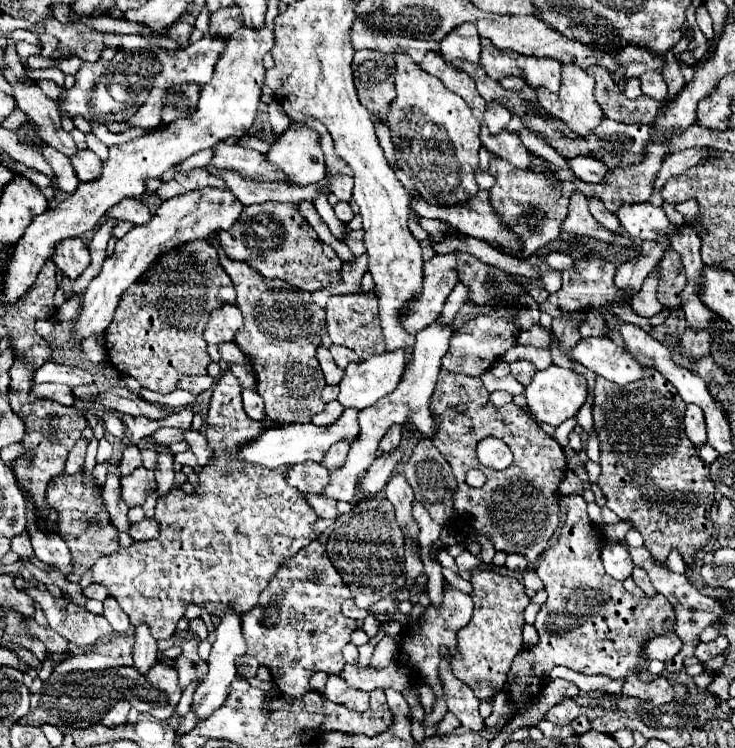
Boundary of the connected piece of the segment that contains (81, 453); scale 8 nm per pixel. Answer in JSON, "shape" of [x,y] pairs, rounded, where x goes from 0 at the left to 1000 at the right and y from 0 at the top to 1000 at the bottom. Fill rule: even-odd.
{"shape":[[[107,587],[107,590],[102,592],[102,600],[94,606],[91,624],[88,624],[88,632],[91,632],[91,635],[105,635],[105,632],[113,630],[116,603],[118,603],[118,590],[116,590],[116,587]]]}

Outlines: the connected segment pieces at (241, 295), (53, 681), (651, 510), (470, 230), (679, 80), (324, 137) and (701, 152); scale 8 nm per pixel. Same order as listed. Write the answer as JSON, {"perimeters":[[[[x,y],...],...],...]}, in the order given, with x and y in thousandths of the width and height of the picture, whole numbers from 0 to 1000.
{"perimeters":[[[[298,338],[298,346],[320,381],[322,408],[331,418],[331,437],[322,443],[320,459],[341,477],[344,493],[352,499],[350,525],[361,533],[361,552],[377,568],[420,566],[442,544],[437,536],[442,507],[431,483],[437,443],[442,440],[442,413],[423,402],[420,389],[396,384],[382,373],[361,373],[336,352],[314,349],[309,341]]],[[[219,886],[205,892],[203,902],[192,902],[189,897],[181,897],[181,892],[159,892],[156,897],[97,897],[94,902],[67,905],[59,913],[59,921],[42,929],[39,956],[34,956],[26,969],[118,975],[135,967],[143,951],[148,951],[148,945],[165,934],[176,934],[189,953],[211,956],[211,961],[230,961],[238,953],[246,926],[249,921],[244,916],[241,897],[235,892],[219,892]]],[[[878,501],[872,512],[850,517],[812,504],[807,533],[807,560],[818,590],[818,635],[812,648],[826,664],[826,678],[837,683],[845,697],[856,697],[861,707],[875,715],[878,731],[891,753],[905,755],[913,734],[921,734],[932,750],[932,771],[943,777],[946,739],[962,729],[970,713],[965,680],[970,675],[973,648],[965,638],[965,624],[956,619],[948,598],[943,598],[932,579],[929,555],[932,539],[902,501]]],[[[652,255],[649,263],[638,266],[638,271],[630,271],[627,277],[611,277],[611,282],[605,282],[605,277],[584,277],[584,271],[578,271],[576,266],[570,269],[562,269],[562,279],[573,287],[573,290],[581,290],[581,293],[597,293],[608,301],[614,301],[616,306],[633,311],[633,314],[641,314],[646,320],[654,320],[654,322],[663,322],[668,330],[673,330],[676,336],[682,338],[690,338],[695,344],[709,344],[709,320],[701,309],[695,309],[684,293],[676,287],[676,282],[671,279],[668,274],[668,263],[665,263],[665,255]]],[[[910,68],[907,79],[910,79],[910,87],[902,92],[902,103],[905,103],[905,111],[910,114],[910,127],[907,127],[907,135],[910,135],[916,127],[921,127],[927,122],[927,116],[932,114],[932,106],[929,106],[929,98],[924,92],[924,84],[921,84],[916,68]]],[[[418,159],[415,167],[431,172],[437,178],[437,197],[439,197],[439,205],[442,205],[442,221],[450,226],[450,229],[464,229],[464,234],[475,234],[480,237],[480,229],[478,223],[456,205],[456,197],[453,197],[453,186],[448,186],[448,178],[442,175],[442,170],[437,170],[437,164],[426,162],[426,159]]],[[[943,197],[943,199],[929,199],[929,202],[913,205],[913,207],[905,213],[902,223],[899,223],[897,237],[894,237],[894,242],[888,245],[888,253],[891,253],[891,255],[899,255],[899,250],[905,247],[905,242],[907,242],[910,237],[927,234],[929,229],[946,223],[948,218],[954,218],[954,215],[959,215],[959,213],[965,213],[965,210],[970,210],[970,202],[967,202],[965,197],[956,197],[956,199],[946,199],[946,197]]]]}

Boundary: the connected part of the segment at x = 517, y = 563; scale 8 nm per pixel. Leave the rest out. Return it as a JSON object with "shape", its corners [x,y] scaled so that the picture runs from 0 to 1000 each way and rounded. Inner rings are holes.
{"shape":[[[690,742],[690,753],[687,753],[687,758],[693,761],[693,763],[714,763],[717,761],[717,747],[712,745],[712,742]]]}

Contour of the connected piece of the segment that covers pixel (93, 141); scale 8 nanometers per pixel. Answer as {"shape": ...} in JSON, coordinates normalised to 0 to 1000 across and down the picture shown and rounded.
{"shape":[[[121,178],[118,180],[118,194],[121,194],[121,199],[137,213],[137,215],[143,215],[146,210],[148,210],[148,202],[146,202],[146,194],[140,191],[140,189],[135,189],[127,178]]]}

